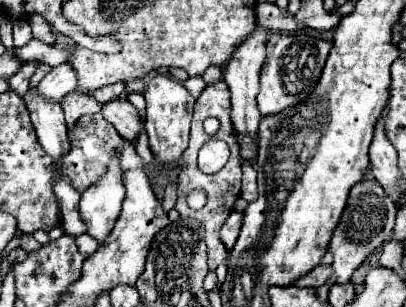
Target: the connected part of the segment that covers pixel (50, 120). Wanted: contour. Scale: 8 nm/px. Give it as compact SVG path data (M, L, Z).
M32 87L24 95L24 101L38 135L38 143L52 161L60 161L70 151L62 107L58 103L46 103L46 99L34 99Z

